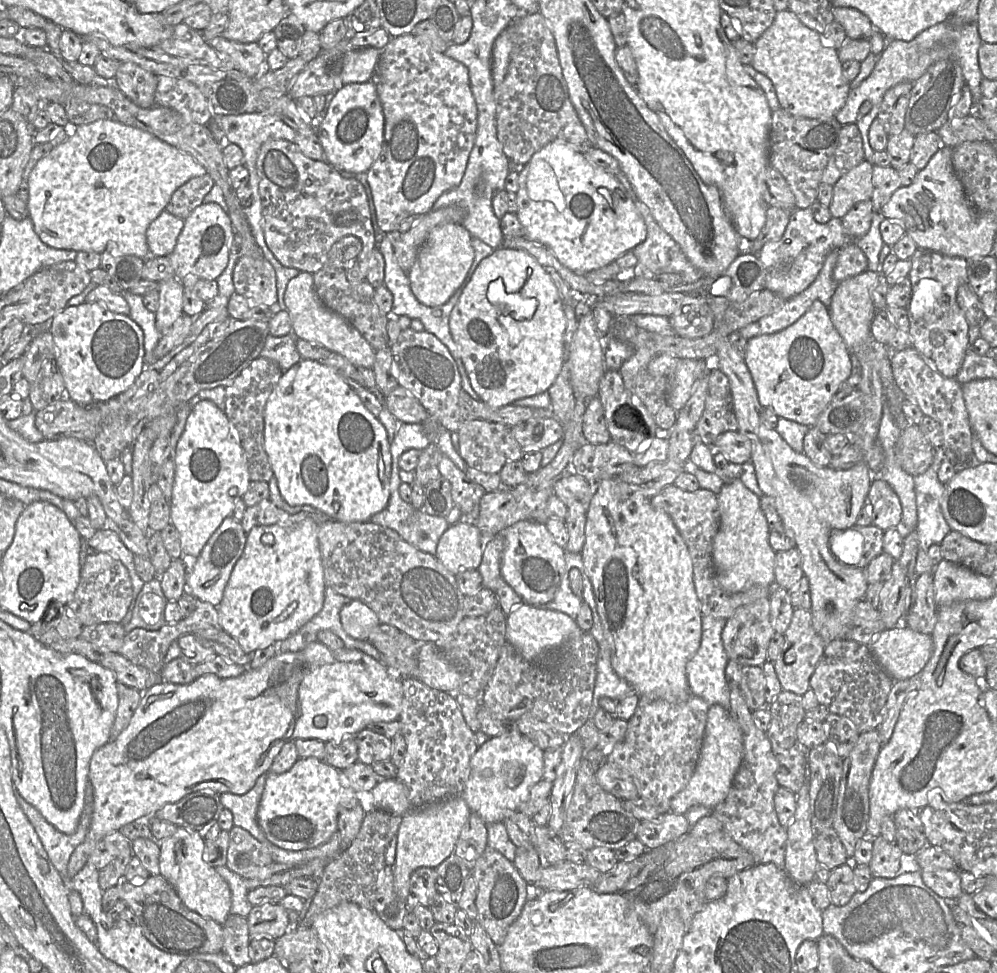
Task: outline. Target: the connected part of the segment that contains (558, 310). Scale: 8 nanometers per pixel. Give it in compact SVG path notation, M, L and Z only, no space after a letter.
M500 247L479 263L452 309L449 326L473 389L491 407L547 392L565 360L563 302L545 268L523 250Z

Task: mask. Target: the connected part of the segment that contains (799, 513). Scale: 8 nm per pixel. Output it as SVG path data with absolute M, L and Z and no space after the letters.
M728 337L721 340L715 356L710 358L714 367L729 379L737 431L751 442L750 462L754 465L759 488L775 500L783 528L800 552L802 571L809 582L812 626L825 643L846 639L856 606L867 590L866 568L848 568L839 562L830 550L830 539L834 532L856 525L873 475L863 461L847 470L818 467L804 453L795 452L775 429L767 427L751 374Z

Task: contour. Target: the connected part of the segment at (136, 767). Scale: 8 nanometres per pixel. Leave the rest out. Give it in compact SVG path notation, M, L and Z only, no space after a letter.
M321 642L310 643L301 651L279 653L258 669L248 668L245 673L235 678L219 678L216 675L205 675L196 678L190 684L173 684L168 682L157 683L146 692L143 692L129 725L116 740L108 742L98 748L92 755L89 766L88 781L93 785L94 809L85 840L74 850L67 868L69 880L83 868L96 847L97 843L106 835L118 831L122 826L135 820L153 815L167 804L178 802L194 791L213 791L217 794L232 793L243 795L253 788L258 777L269 772L274 758L282 746L289 741L297 739L318 739L323 742L340 743L343 739L355 736L363 729L370 728L379 722L392 722L399 719L403 701L403 687L401 678L392 674L387 666L371 656L358 651L343 648L332 650Z

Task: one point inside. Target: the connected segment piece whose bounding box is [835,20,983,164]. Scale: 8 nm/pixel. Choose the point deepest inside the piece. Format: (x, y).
(900, 61)

